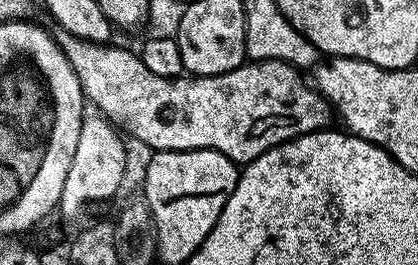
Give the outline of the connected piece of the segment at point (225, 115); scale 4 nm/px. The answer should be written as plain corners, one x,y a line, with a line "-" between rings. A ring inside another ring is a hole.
59,30
54,33
55,41
61,46
61,50
65,54
65,58
69,58
69,66
73,66
73,70
79,79
79,85
83,91
84,97
88,101
91,100
96,104
98,111
106,116
112,124
118,126
128,137
136,136
143,144
148,144
151,150
155,152
184,152
185,150
197,150
198,148
208,148
209,150
217,150
221,154
228,156
230,160
234,160
236,165
246,166
255,160
261,154
265,154
270,148
280,147
287,140
295,140
298,136
304,136
310,132
318,132
326,129
330,120
333,120
333,109
320,92
316,92
310,83
303,81
304,73
300,69
295,68
291,64
286,64
280,60
256,60
254,62
245,62
239,68
229,70
220,76
193,76
184,74
175,78
161,78
161,74
153,74
153,70
149,70
149,66
145,66
145,62
139,57
138,51
130,52
127,48
111,48
110,43
94,44
88,40
77,38
73,34

